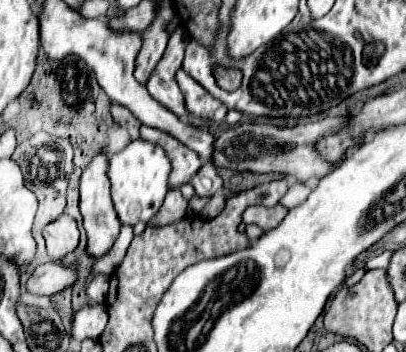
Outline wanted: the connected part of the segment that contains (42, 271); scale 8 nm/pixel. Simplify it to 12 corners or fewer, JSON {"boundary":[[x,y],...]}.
{"boundary":[[57,261],[35,267],[25,289],[55,295],[75,283],[73,267]]}

